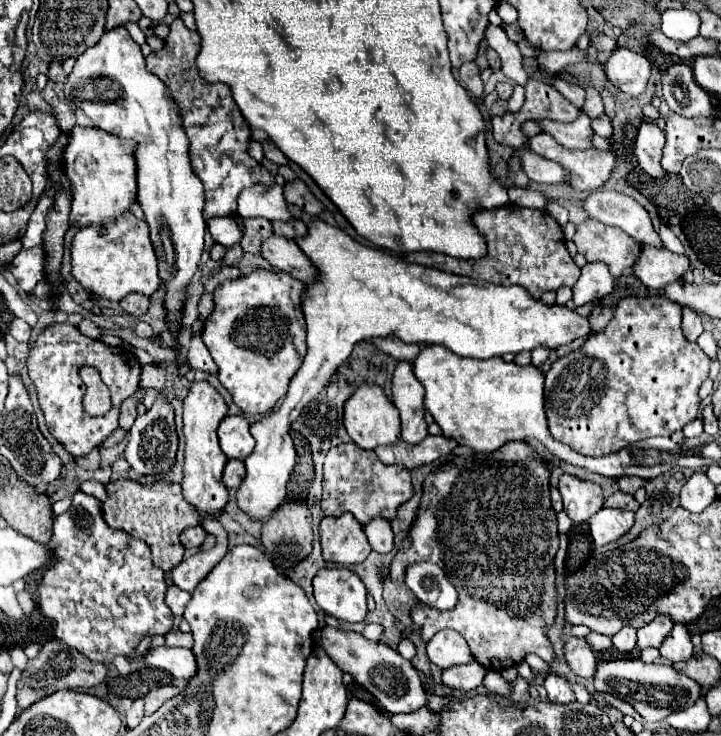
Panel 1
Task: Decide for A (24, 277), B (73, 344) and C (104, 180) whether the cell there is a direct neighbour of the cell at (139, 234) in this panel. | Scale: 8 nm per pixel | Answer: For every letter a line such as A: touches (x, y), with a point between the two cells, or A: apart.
A: apart
B: apart
C: touches (105, 221)

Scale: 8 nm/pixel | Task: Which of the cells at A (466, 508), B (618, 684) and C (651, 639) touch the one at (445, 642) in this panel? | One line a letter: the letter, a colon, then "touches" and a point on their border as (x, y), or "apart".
A: touches (459, 633)
B: apart
C: apart

